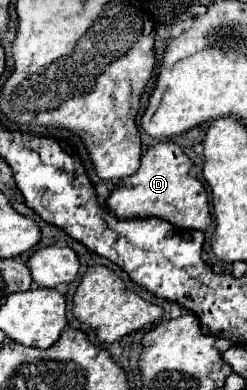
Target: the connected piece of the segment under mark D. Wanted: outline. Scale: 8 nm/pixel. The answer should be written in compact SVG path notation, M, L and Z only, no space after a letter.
M158 142L144 156L136 174L118 182L106 206L112 216L160 218L182 230L206 230L210 226L210 202L204 184L190 176L192 162L174 142Z

